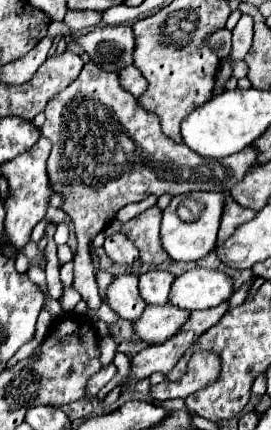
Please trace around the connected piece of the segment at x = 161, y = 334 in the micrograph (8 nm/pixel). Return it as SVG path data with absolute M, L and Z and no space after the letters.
M148 304L146 310L142 312L142 318L132 322L132 328L138 340L148 344L162 344L182 328L188 316L190 314L186 310L178 310L168 304L162 306Z

